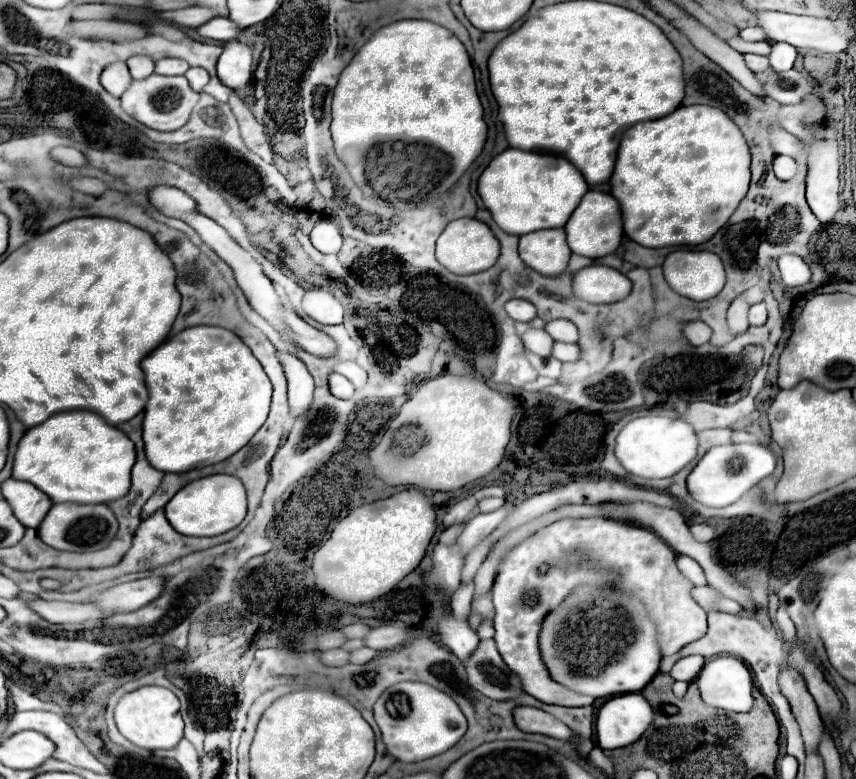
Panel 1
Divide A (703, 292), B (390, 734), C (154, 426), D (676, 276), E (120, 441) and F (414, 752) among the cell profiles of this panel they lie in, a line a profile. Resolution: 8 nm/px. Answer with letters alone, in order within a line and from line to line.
A D
B F
C
E

